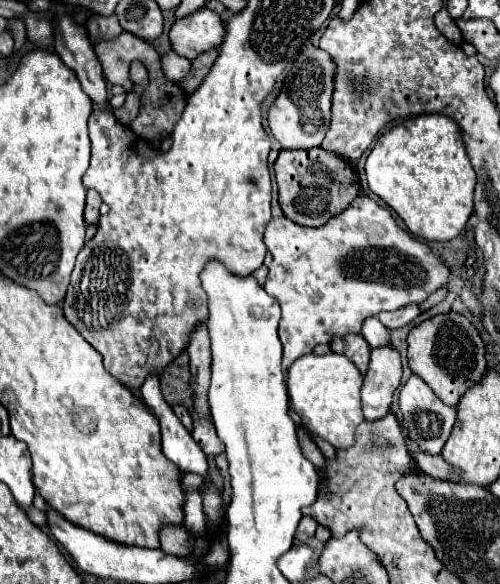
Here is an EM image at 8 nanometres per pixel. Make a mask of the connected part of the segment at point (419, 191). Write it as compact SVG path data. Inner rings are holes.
M420 114L384 132L366 160L366 176L370 190L380 196L390 208L396 210L396 214L406 222L408 230L414 236L426 240L444 242L456 238L464 230L474 208L476 172L466 154L466 146L458 124L442 114Z

